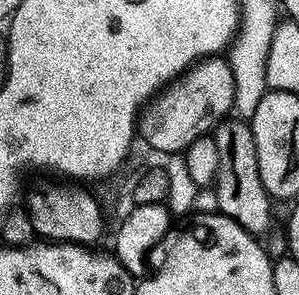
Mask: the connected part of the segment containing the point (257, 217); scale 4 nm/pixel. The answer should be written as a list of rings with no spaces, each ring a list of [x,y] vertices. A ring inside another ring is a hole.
[[[223,118],[213,128],[213,139],[219,155],[219,174],[213,188],[219,203],[218,211],[233,218],[241,226],[245,226],[245,230],[259,238],[262,237],[262,232],[271,228],[273,201],[267,195],[265,186],[261,186],[261,174],[257,170],[257,150],[253,146],[250,123],[243,118],[231,119]]]

